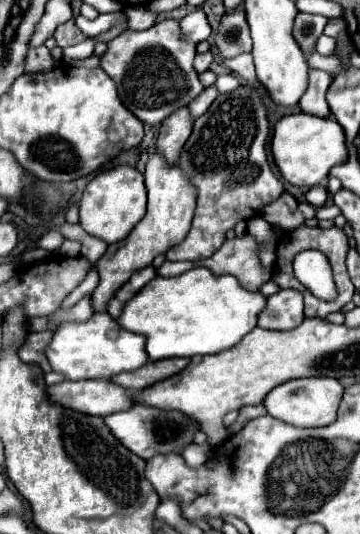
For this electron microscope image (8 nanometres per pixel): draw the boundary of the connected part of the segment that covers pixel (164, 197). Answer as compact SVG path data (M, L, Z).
M153 154L145 168L145 186L149 192L147 214L123 242L111 244L103 254L103 258L95 264L99 272L99 286L91 294L91 304L95 312L105 312L107 302L131 278L133 272L149 266L155 256L165 254L171 246L183 242L183 238L191 228L193 210L195 210L195 188L191 186L191 182L187 182L187 176L183 176L183 170L177 164L169 166L165 158Z

